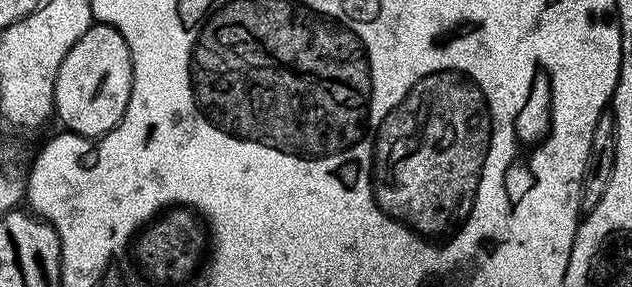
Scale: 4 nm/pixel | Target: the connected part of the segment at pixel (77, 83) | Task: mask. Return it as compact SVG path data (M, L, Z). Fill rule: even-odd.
M106 24L93 27L71 46L67 58L59 66L53 91L56 119L61 119L66 129L79 136L100 138L117 127L127 110L133 85L133 59L127 42L119 30Z

